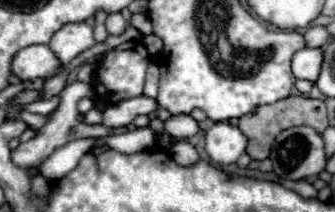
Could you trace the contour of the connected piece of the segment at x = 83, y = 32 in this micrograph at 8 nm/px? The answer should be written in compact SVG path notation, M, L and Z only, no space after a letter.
M86 22L80 24L66 24L62 26L48 44L52 52L58 56L62 64L68 64L74 56L78 56L82 50L94 46L92 28Z

